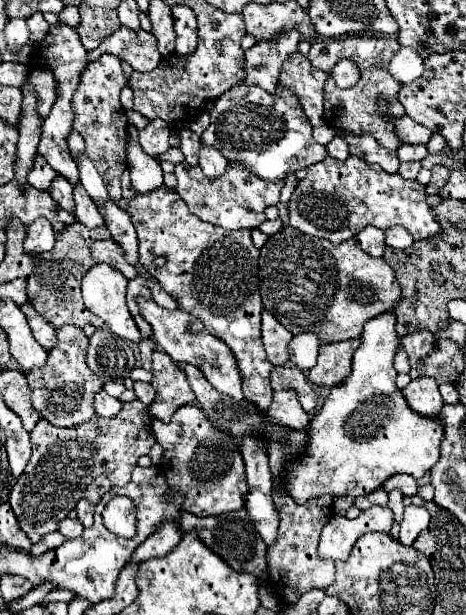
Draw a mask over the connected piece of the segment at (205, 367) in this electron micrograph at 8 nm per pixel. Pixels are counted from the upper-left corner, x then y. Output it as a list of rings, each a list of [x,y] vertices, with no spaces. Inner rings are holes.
[[[136,297],[136,303],[140,307],[140,315],[150,323],[152,333],[156,337],[156,343],[174,359],[174,361],[184,361],[184,363],[192,363],[194,367],[198,367],[204,377],[212,383],[212,387],[216,391],[220,391],[222,395],[228,395],[236,401],[242,401],[242,381],[238,375],[238,365],[236,359],[232,355],[232,351],[228,349],[228,345],[224,345],[220,339],[216,339],[214,335],[210,335],[206,331],[206,327],[202,325],[202,321],[190,317],[190,313],[176,309],[176,311],[168,311],[162,309],[160,305],[156,305],[152,299],[146,297]]]

